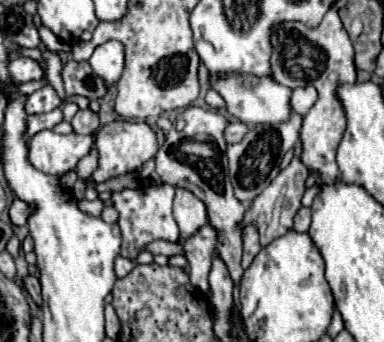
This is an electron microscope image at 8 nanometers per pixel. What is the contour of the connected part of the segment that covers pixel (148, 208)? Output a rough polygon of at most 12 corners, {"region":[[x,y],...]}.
{"region":[[174,186],[112,194],[122,256],[178,240]]}

